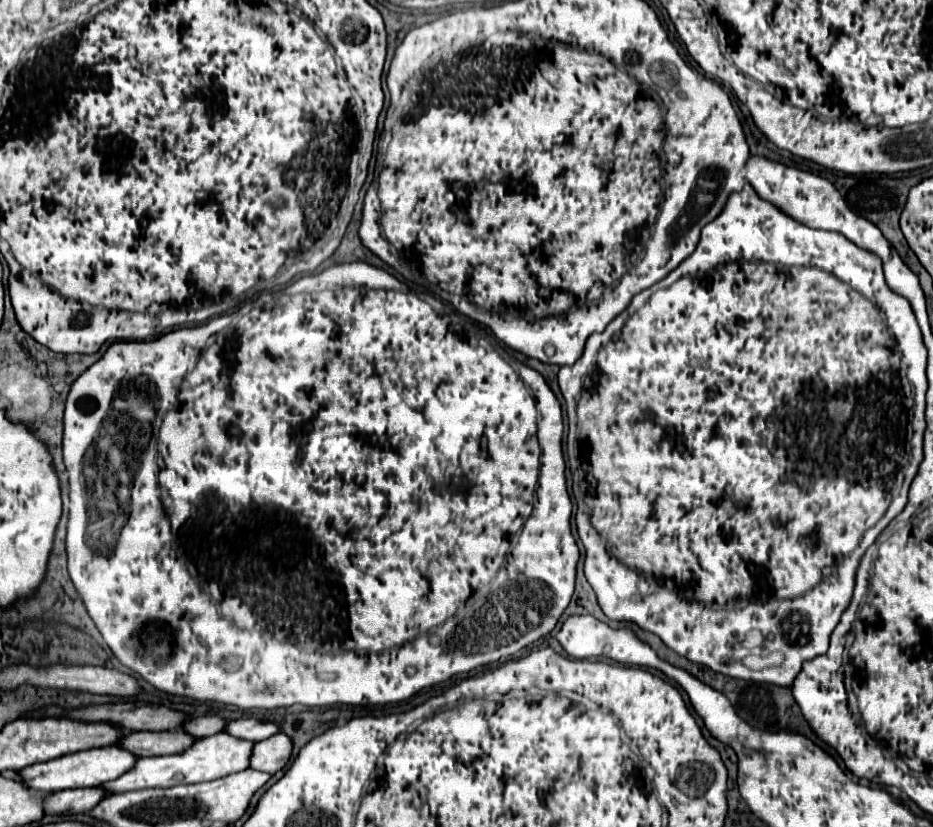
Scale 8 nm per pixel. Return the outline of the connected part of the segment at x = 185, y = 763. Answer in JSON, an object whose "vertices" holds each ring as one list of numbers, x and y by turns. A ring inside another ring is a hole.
{"vertices":[[226,732,214,734,208,738,196,740,196,744,182,754,138,758,134,770,122,774,122,778,118,778,114,782,106,782,102,788,110,790,114,794,120,794,120,792,130,792,130,790,138,790,138,788,170,788,176,784,198,784,198,782,218,780,222,776,246,770,250,766,252,748,254,748,252,740,242,740,242,738,230,736]]}

